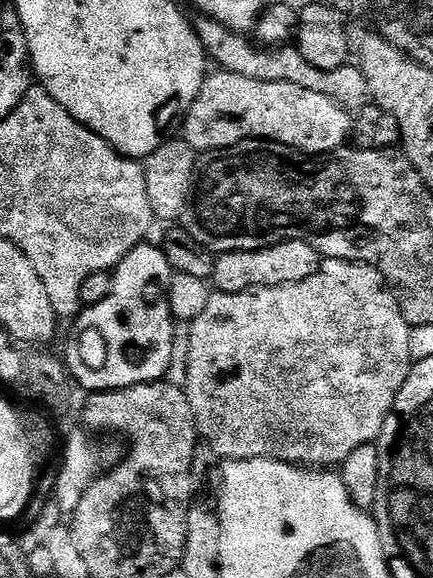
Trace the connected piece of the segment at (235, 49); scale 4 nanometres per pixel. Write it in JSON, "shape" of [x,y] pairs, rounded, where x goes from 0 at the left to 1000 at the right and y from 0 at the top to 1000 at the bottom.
{"shape":[[[457,29],[457,35],[450,31],[443,45],[478,97],[492,107],[497,102],[501,114],[515,123],[554,126],[554,133],[591,133],[591,140],[656,140],[693,147],[693,154],[721,154],[721,161],[748,161],[748,168],[767,168],[811,196],[824,196],[834,185],[859,176],[850,133],[841,133],[836,118],[824,112],[801,112],[764,123],[730,119],[730,112],[711,112],[711,106],[693,99],[686,80],[598,78],[584,66],[522,48],[508,36],[473,29]]]}

